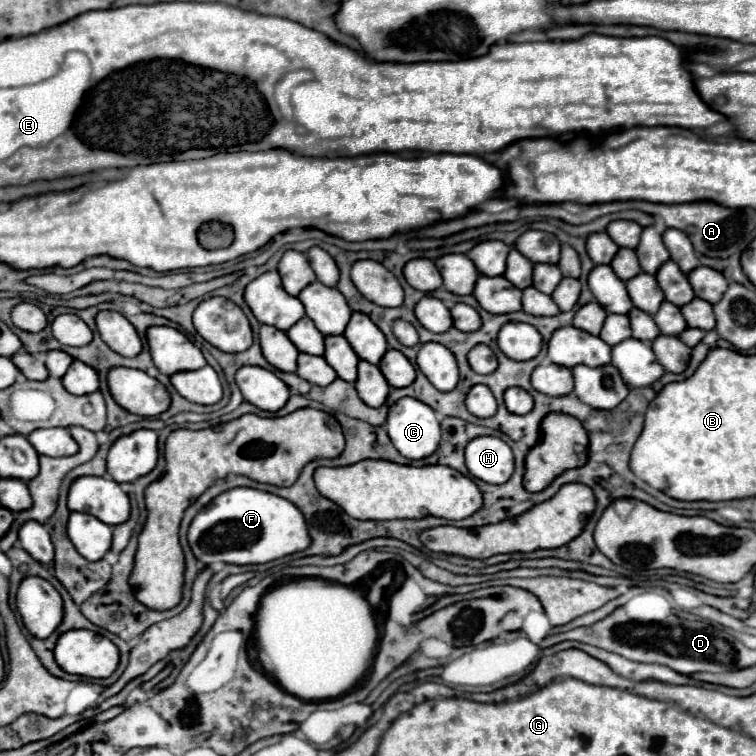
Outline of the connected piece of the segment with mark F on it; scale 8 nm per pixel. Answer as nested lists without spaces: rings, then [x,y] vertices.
[[[249,487],[229,489],[221,495],[217,495],[207,507],[203,507],[189,525],[187,541],[189,541],[189,547],[191,547],[193,555],[203,565],[211,565],[211,563],[217,563],[217,561],[231,563],[231,565],[269,563],[273,559],[303,551],[303,549],[307,549],[307,543],[311,543],[307,539],[305,519],[301,515],[301,511],[291,501],[287,501],[283,497],[277,497],[277,495],[271,495],[271,493],[265,493],[265,491],[259,491],[259,489],[249,489]]]

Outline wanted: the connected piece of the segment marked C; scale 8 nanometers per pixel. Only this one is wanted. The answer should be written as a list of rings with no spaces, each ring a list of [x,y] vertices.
[[[403,397],[389,407],[387,433],[407,459],[429,457],[441,439],[437,413],[413,397]]]

